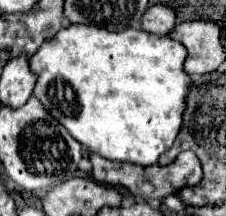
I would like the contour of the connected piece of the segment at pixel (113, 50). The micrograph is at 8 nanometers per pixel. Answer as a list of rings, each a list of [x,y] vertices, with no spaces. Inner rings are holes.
[[[69,25],[31,57],[31,69],[39,75],[33,95],[89,151],[105,159],[149,167],[173,145],[181,129],[185,93],[191,85],[191,77],[183,69],[185,59],[185,45],[171,37],[149,35],[139,29],[111,33],[93,25]]]

